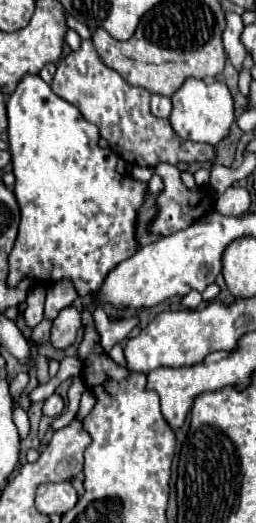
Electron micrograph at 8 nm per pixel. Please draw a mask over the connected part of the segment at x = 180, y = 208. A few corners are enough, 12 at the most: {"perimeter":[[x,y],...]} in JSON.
{"perimeter":[[159,163],[165,187],[149,233],[177,233],[215,207],[207,189]]}

